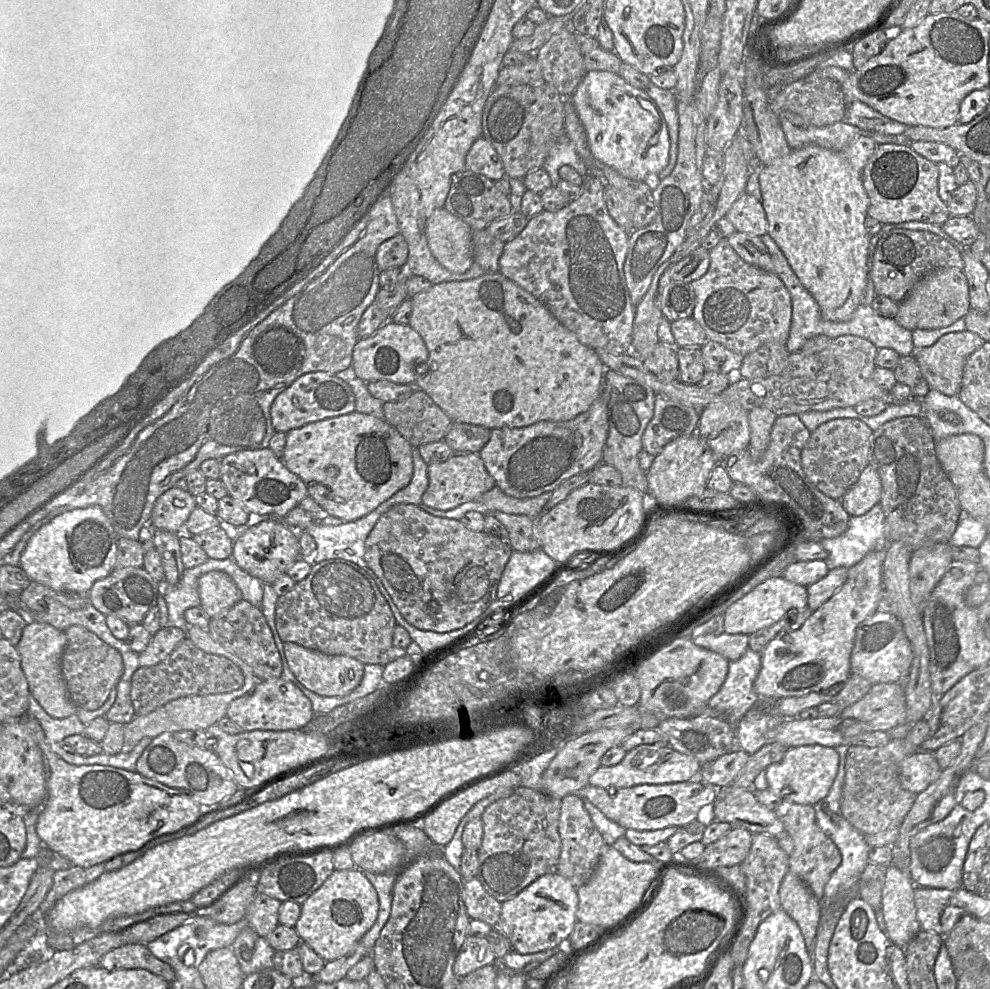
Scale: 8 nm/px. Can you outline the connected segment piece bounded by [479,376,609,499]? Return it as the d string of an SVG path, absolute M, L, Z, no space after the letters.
M602 376L602 390L597 397L597 399L592 403L590 408L577 415L576 417L567 421L539 421L532 425L519 427L519 428L494 428L491 429L491 435L489 441L480 450L479 455L483 460L484 466L487 472L494 478L496 486L498 486L505 494L517 498L517 499L529 499L539 496L543 493L551 493L555 488L557 488L562 482L583 472L590 472L595 467L597 467L602 462L603 449L607 440L609 424L608 424L608 413L607 404L609 400L609 393L606 389L603 389L603 376Z

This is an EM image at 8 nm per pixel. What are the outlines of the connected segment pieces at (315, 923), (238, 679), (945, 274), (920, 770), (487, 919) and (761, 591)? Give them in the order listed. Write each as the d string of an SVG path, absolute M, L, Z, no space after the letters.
M357 868L334 870L326 881L303 903L295 929L325 962L348 953L373 926L379 910L378 894L364 873Z
M185 638L164 661L134 672L130 697L136 716L142 716L180 697L228 693L238 690L243 683L243 673L232 661L206 653Z
M954 267L937 269L921 278L899 303L895 321L902 327L917 329L939 329L950 326L965 317L970 309L967 278L963 270Z
M918 750L904 758L899 765L899 779L905 790L915 794L936 781L942 769L934 752Z
M477 877L464 880L464 903L470 919L480 920L505 936L502 903L490 895Z
M783 577L770 578L752 589L725 611L724 630L728 634L750 635L781 620L790 609L807 606L807 587L787 581Z

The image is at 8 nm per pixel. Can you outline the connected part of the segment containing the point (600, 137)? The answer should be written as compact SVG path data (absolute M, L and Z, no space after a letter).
M587 71L574 90L574 92L569 97L572 104L575 107L575 110L578 114L578 117L585 129L588 145L591 153L594 158L601 164L612 167L621 175L633 179L643 181L649 174L656 174L660 172L669 161L669 148L670 148L670 140L668 135L668 129L666 122L656 103L646 94L642 89L638 89L629 84L625 79L623 79L618 73L612 73L609 71Z

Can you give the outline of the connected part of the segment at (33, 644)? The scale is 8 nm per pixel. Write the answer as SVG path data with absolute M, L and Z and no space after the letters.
M31 622L23 629L21 639L16 646L29 693L44 711L55 719L67 718L78 711L77 706L69 697L61 671L61 659L65 645L64 631L46 623Z

